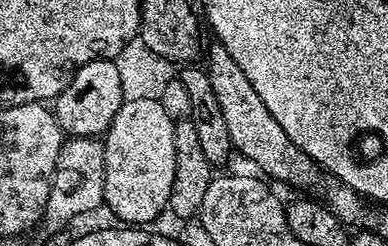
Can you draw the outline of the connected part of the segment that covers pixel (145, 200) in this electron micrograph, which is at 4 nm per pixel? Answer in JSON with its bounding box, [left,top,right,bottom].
[103,100,175,224]

